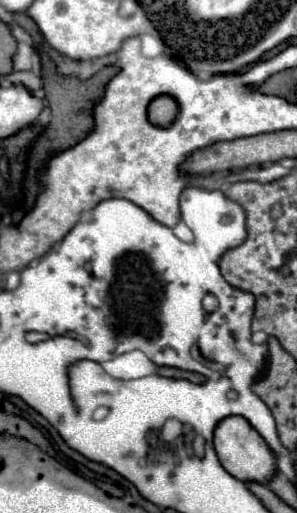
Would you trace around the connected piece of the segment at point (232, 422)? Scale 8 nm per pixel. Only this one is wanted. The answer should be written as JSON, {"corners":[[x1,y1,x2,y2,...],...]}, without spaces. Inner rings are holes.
{"corners":[[229,416,219,422,215,428,215,450,221,466,237,480,249,484,249,480,257,480,259,484,267,484,277,474,277,460,267,442,257,434,257,430,241,416]]}

